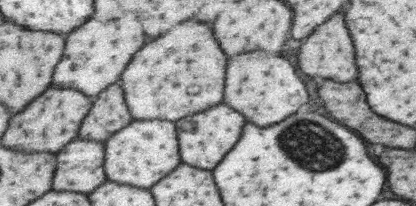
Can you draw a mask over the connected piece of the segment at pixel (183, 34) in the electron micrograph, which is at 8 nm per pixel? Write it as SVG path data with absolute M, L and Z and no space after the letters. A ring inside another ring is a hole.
M182 22L180 26L174 28L174 32L168 32L166 36L160 36L160 38L148 42L146 48L142 48L142 56L138 56L138 60L134 60L134 64L130 64L130 72L126 72L126 80L122 80L122 88L126 88L125 101L135 120L156 120L158 118L158 120L174 120L176 122L176 120L198 114L202 110L208 110L208 108L220 104L224 98L224 78L226 78L226 54L220 50L216 38L210 32L210 26L196 24L196 22Z

